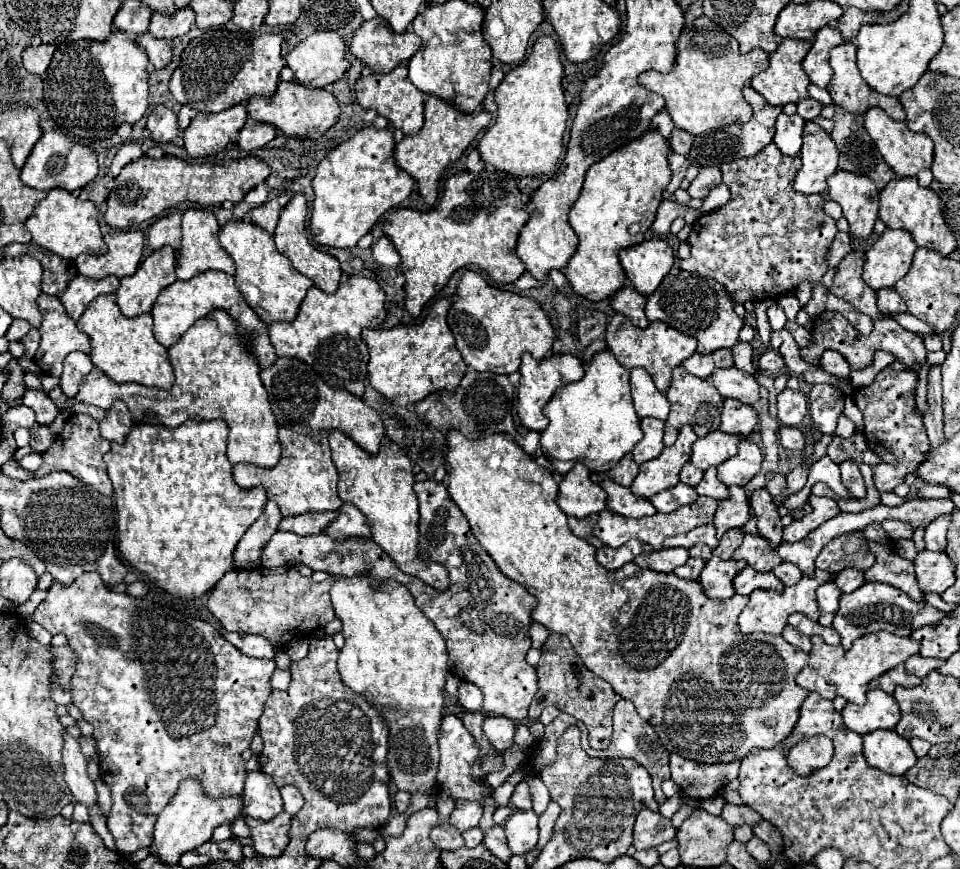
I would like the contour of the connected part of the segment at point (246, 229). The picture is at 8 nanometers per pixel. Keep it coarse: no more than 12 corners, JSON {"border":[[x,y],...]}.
{"border":[[231,218],[219,244],[265,324],[293,320],[313,282],[271,232]]}

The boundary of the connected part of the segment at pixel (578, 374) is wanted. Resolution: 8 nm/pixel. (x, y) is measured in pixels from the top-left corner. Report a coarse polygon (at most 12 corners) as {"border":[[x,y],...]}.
{"border":[[553,354],[519,366],[517,414],[541,432],[541,408],[557,388],[583,378],[577,356]]}

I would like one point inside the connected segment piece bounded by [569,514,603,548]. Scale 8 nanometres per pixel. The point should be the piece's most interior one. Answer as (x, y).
(583, 528)

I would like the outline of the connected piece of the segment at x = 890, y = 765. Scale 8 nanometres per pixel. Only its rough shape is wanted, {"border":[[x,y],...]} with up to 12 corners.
{"border":[[895,730],[865,734],[863,754],[873,768],[905,774],[917,762]]}

